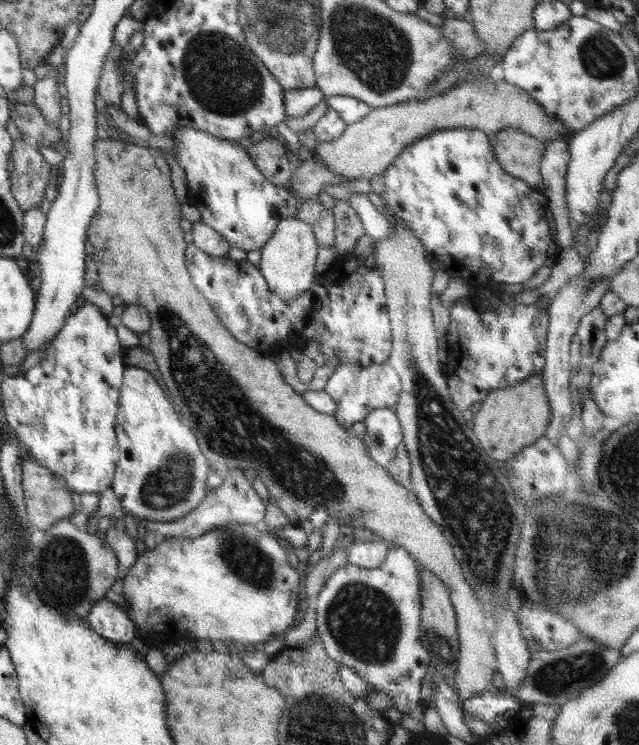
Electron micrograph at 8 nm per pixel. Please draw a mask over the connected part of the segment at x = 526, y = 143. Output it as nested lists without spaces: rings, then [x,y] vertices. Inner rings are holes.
[[[502,128],[490,137],[497,162],[515,178],[542,188],[541,161],[546,143],[516,128]]]

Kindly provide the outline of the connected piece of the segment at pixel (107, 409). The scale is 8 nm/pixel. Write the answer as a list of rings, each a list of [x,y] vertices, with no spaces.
[[[90,301],[78,308],[74,314],[69,314],[66,317],[63,327],[58,331],[58,334],[50,341],[50,347],[46,349],[44,353],[44,359],[40,359],[40,363],[30,370],[20,372],[16,376],[5,376],[2,380],[2,406],[4,406],[4,412],[2,413],[3,419],[8,422],[10,426],[10,432],[16,434],[16,438],[19,439],[20,446],[24,446],[31,457],[35,459],[35,462],[42,465],[46,470],[50,470],[58,480],[62,480],[65,484],[65,488],[74,494],[87,493],[104,493],[111,487],[112,478],[116,472],[116,465],[119,459],[119,446],[115,433],[116,426],[116,412],[118,410],[119,390],[123,380],[123,372],[126,368],[124,359],[120,354],[122,346],[116,336],[116,329],[114,326],[108,323],[108,317],[100,311],[100,307],[93,304]]]

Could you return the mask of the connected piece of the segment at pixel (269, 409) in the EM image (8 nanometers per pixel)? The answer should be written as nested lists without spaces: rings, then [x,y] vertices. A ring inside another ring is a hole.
[[[97,138],[96,141],[94,141],[93,154],[95,155],[94,182],[96,182],[96,190],[98,190],[99,205],[98,209],[96,209],[96,213],[94,213],[92,217],[92,221],[90,221],[87,236],[88,241],[95,249],[93,258],[98,268],[100,286],[102,286],[110,297],[120,296],[124,305],[138,303],[146,307],[146,310],[149,312],[149,317],[151,318],[149,328],[151,341],[148,351],[154,356],[158,368],[160,368],[160,374],[163,380],[162,385],[167,394],[170,392],[168,395],[171,402],[180,408],[180,418],[188,425],[188,428],[194,432],[194,436],[196,436],[198,444],[200,444],[200,450],[202,450],[202,454],[204,454],[206,460],[209,461],[210,466],[214,468],[214,472],[221,477],[225,477],[227,471],[234,469],[246,470],[251,468],[251,470],[258,472],[258,478],[264,482],[270,493],[270,502],[276,504],[276,506],[284,512],[284,515],[291,524],[301,525],[304,521],[308,521],[310,515],[316,510],[316,507],[322,505],[328,509],[329,517],[337,518],[340,521],[357,522],[367,533],[376,534],[377,539],[384,538],[395,545],[404,547],[411,557],[422,565],[422,568],[434,574],[434,576],[438,576],[438,578],[442,580],[442,584],[444,584],[444,586],[448,588],[448,592],[450,592],[450,600],[457,616],[457,632],[459,633],[460,656],[455,676],[455,690],[457,691],[457,696],[460,698],[460,702],[470,700],[472,696],[478,695],[480,692],[496,691],[492,681],[494,680],[494,674],[497,672],[497,654],[491,642],[488,617],[484,614],[480,602],[478,602],[476,598],[476,594],[472,588],[470,588],[470,585],[466,583],[466,579],[464,579],[464,575],[462,575],[462,568],[458,565],[454,556],[452,546],[450,546],[450,543],[444,537],[442,530],[430,519],[430,516],[424,513],[414,492],[408,491],[404,486],[400,485],[400,483],[396,483],[394,477],[386,471],[386,468],[380,466],[380,464],[376,463],[376,461],[370,457],[370,453],[368,453],[368,449],[366,449],[366,445],[364,445],[364,441],[362,441],[359,435],[352,431],[346,431],[341,424],[338,424],[338,421],[336,421],[334,417],[324,414],[323,412],[318,412],[318,410],[314,410],[312,406],[308,406],[308,404],[304,402],[301,393],[296,392],[290,383],[286,384],[286,381],[282,378],[279,368],[273,362],[272,358],[264,357],[259,352],[252,350],[250,347],[236,340],[236,338],[230,334],[230,331],[226,330],[226,327],[222,325],[222,321],[218,319],[218,315],[214,314],[214,309],[210,307],[208,299],[200,295],[200,292],[195,288],[186,266],[185,250],[188,244],[184,241],[185,232],[180,227],[180,220],[183,218],[182,213],[180,213],[182,205],[176,195],[174,195],[171,179],[172,172],[170,172],[168,163],[161,156],[161,152],[154,148],[141,148],[140,146],[135,146],[130,143],[124,143],[124,141],[118,138]],[[156,172],[158,174],[158,199],[156,199],[156,192],[152,192],[152,184],[148,184],[148,178],[152,180],[152,176]]]

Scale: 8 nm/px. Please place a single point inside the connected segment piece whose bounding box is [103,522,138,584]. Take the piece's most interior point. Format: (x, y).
(123, 548)

